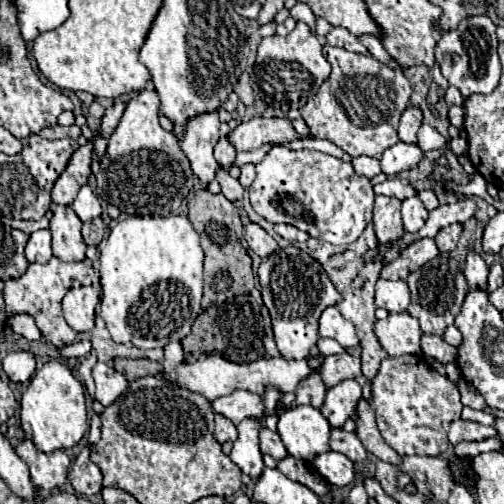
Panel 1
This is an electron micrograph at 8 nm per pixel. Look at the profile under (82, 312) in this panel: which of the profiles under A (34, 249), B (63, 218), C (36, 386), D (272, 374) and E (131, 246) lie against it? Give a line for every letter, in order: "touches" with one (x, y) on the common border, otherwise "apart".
A: apart
B: apart
C: apart
D: apart
E: touches (99, 300)

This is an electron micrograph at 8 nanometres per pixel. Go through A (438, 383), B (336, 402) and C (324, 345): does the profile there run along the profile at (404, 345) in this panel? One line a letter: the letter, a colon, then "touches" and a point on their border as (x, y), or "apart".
A: touches (404, 355)
B: apart
C: apart

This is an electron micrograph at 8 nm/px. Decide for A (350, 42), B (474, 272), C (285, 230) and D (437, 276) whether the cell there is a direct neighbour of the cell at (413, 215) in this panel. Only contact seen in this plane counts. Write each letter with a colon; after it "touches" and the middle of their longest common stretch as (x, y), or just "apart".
A: apart
B: apart
C: apart
D: apart

